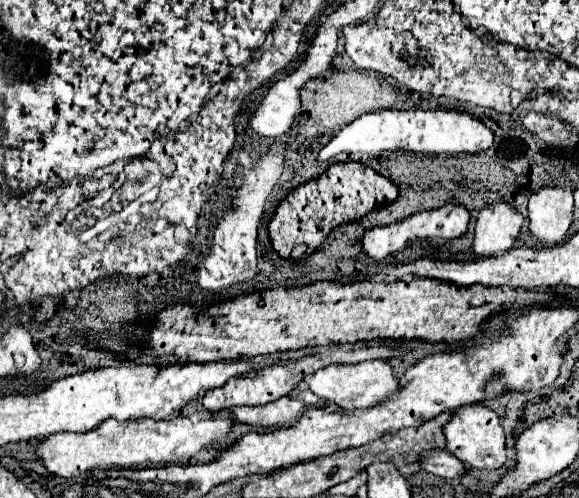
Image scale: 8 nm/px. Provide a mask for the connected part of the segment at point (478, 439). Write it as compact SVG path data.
M483 403L461 407L453 413L455 417L445 425L445 437L447 437L447 451L453 453L457 459L467 463L475 469L499 469L505 465L505 433L501 427L501 421L495 411L485 407Z

